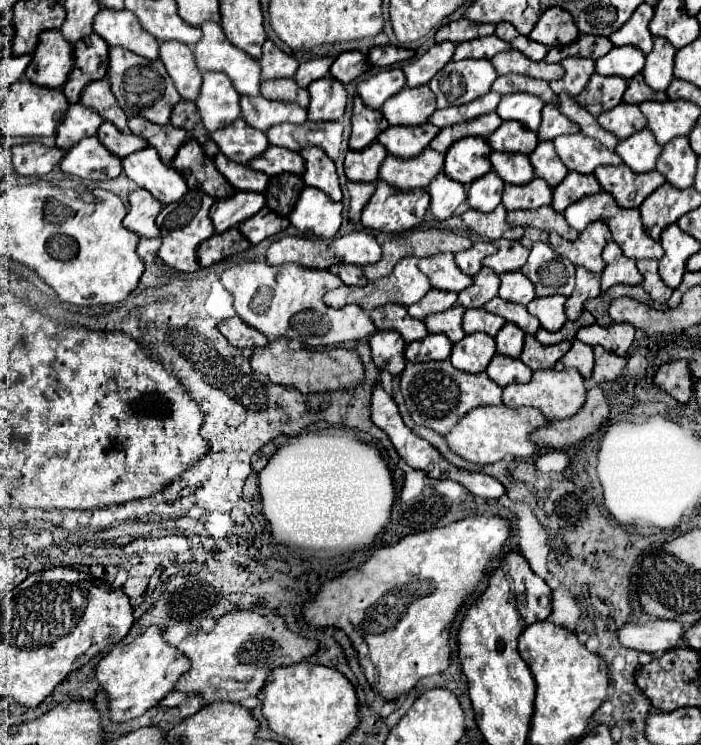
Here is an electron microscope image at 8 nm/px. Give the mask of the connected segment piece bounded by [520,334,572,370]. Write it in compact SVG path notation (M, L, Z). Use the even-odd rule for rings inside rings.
M528 334L526 342L524 342L524 350L520 354L520 360L532 370L546 370L546 368L552 368L554 362L560 360L570 350L570 346L572 346L572 342L544 346L536 340L536 336Z

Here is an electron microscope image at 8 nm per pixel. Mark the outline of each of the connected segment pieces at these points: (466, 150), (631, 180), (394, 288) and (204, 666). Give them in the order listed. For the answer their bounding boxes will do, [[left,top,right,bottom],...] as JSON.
[[444,136,492,184],[594,164,666,208],[324,256,430,312],[174,610,318,704]]

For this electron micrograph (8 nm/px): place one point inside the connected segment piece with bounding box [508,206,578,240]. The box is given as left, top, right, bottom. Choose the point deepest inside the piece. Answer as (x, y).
(546, 218)

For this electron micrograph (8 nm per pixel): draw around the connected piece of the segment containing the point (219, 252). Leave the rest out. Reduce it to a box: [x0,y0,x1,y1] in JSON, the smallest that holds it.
[198,230,250,266]

